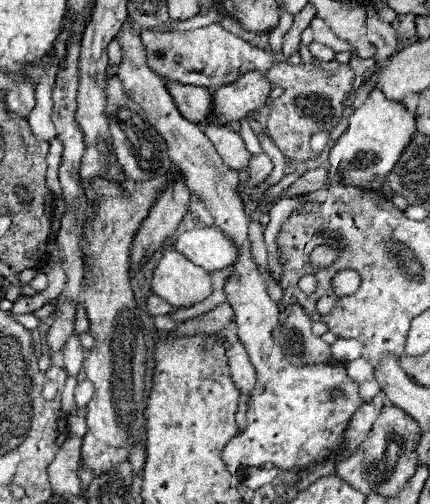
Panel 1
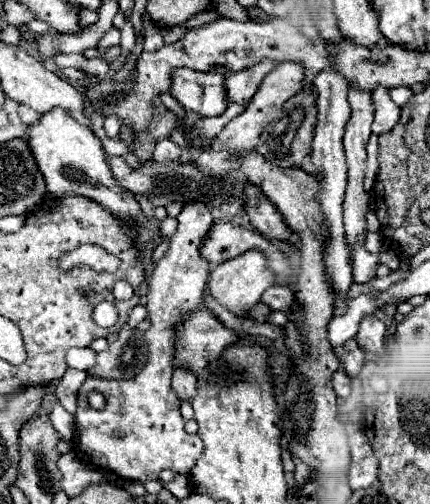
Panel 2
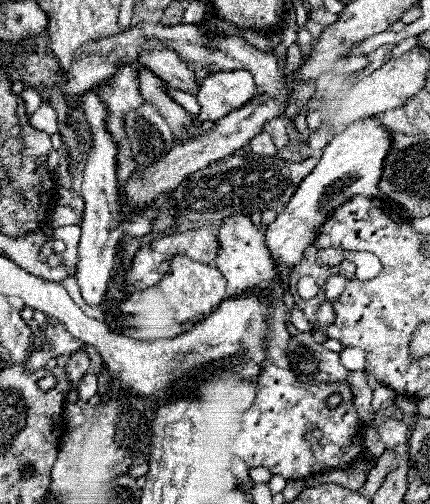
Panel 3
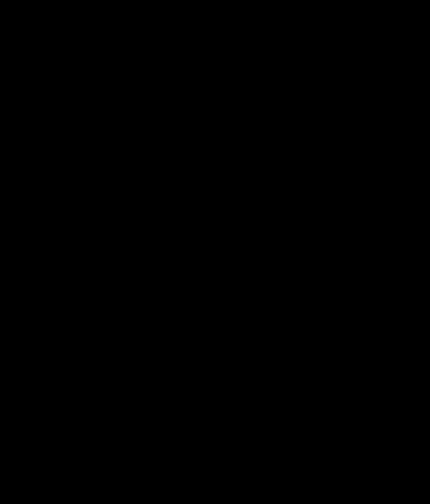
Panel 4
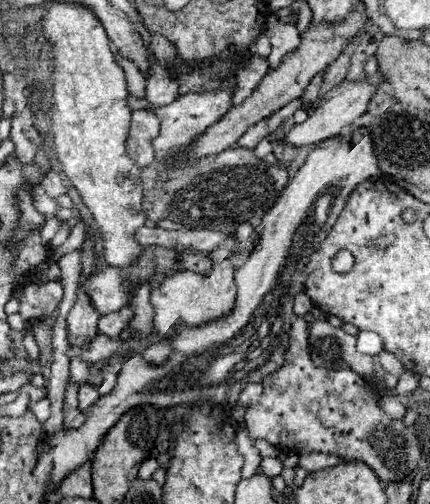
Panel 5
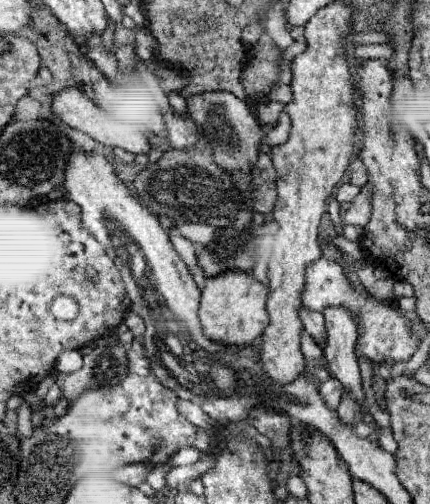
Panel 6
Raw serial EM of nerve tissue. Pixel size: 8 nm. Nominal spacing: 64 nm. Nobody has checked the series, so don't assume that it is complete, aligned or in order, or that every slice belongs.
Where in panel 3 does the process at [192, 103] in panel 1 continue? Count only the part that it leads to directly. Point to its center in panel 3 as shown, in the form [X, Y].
[166, 65]

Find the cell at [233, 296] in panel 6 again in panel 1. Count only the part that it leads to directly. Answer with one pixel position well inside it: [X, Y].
[176, 279]

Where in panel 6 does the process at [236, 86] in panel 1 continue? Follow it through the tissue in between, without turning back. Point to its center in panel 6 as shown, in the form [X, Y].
[233, 137]

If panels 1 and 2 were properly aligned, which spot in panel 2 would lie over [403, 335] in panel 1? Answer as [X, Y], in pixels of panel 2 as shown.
[28, 343]

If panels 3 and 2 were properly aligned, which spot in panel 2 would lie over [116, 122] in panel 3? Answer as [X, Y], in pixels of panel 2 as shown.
[313, 122]

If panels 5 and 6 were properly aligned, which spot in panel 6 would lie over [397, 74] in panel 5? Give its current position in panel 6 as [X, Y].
[14, 77]

